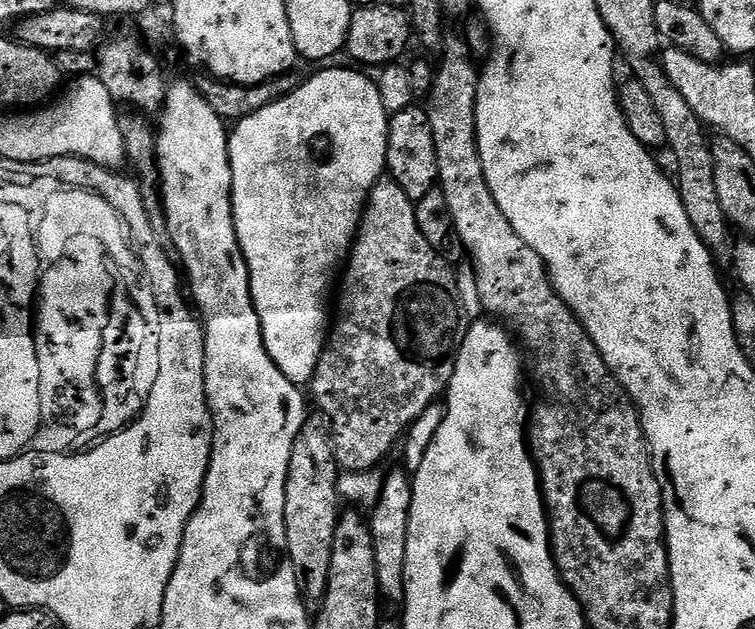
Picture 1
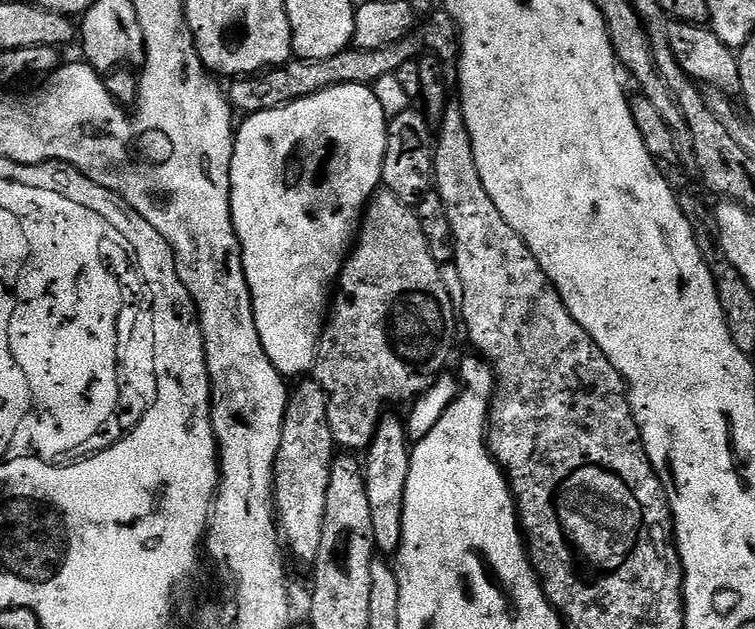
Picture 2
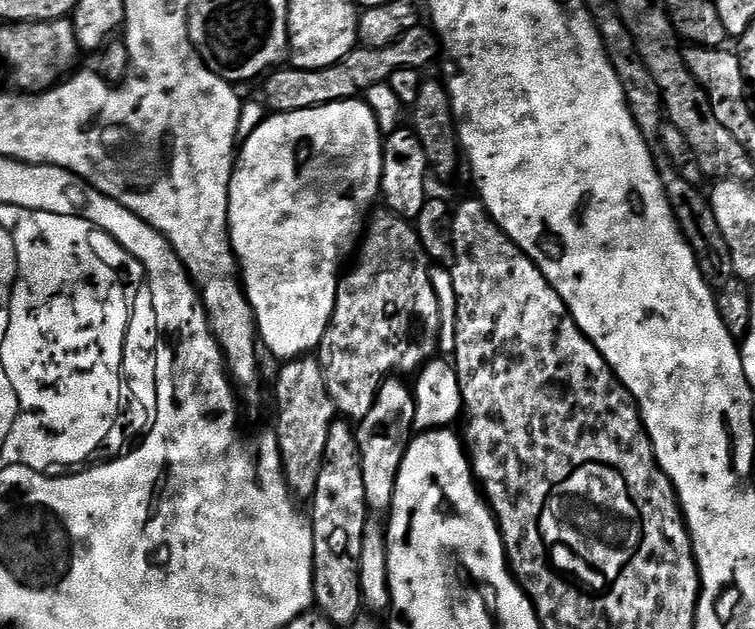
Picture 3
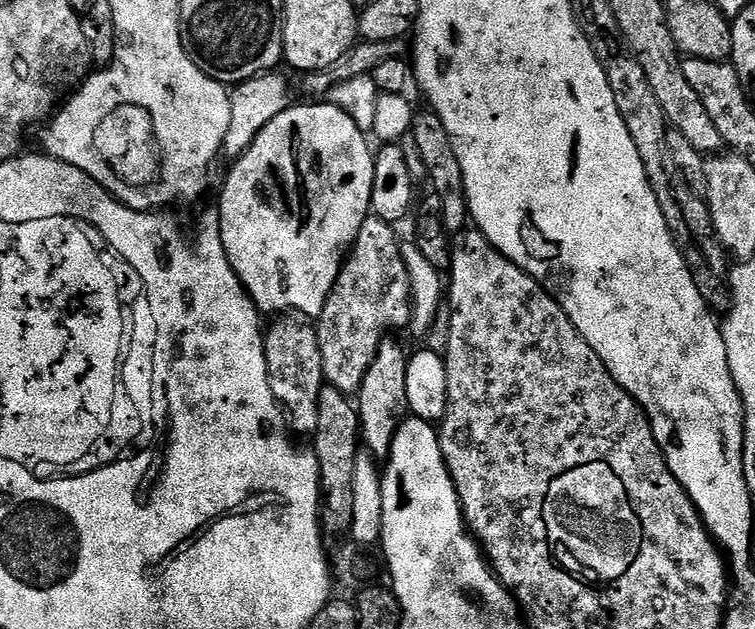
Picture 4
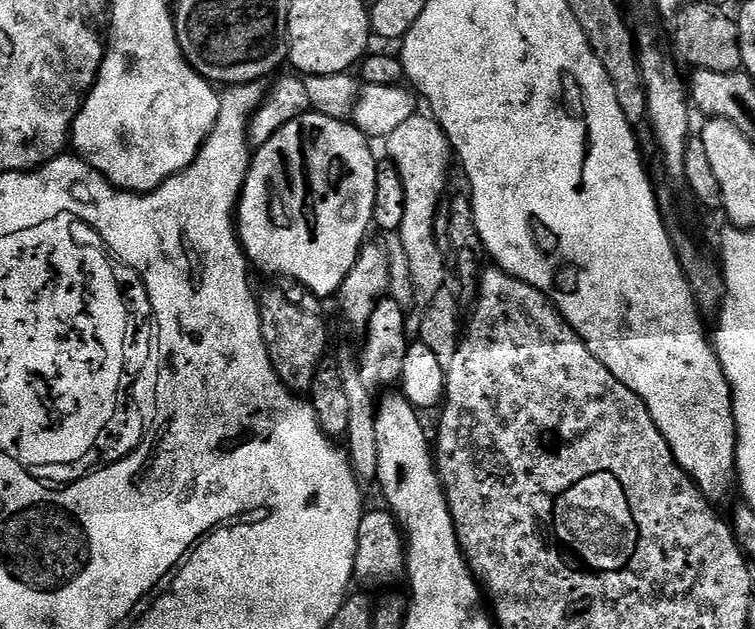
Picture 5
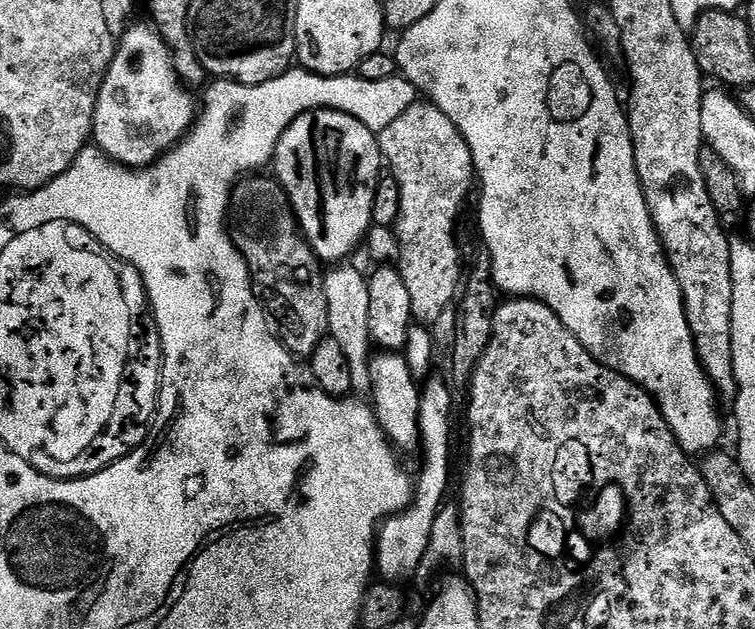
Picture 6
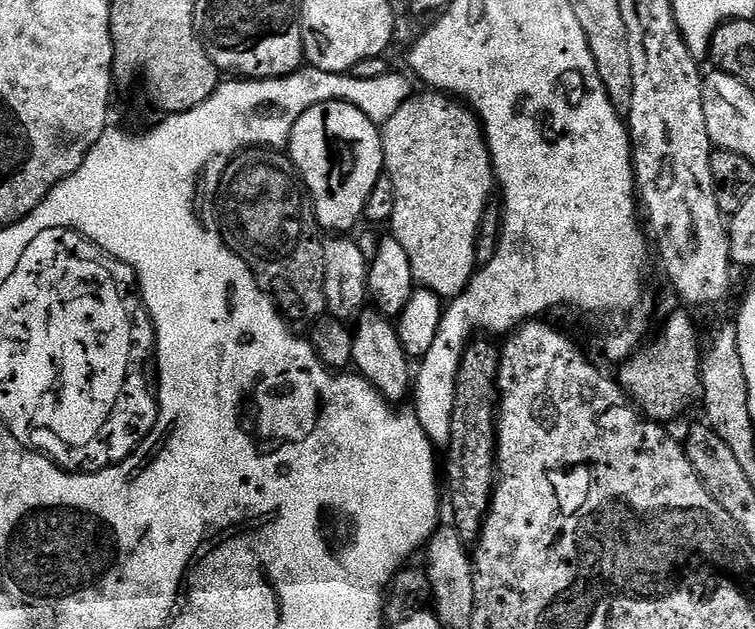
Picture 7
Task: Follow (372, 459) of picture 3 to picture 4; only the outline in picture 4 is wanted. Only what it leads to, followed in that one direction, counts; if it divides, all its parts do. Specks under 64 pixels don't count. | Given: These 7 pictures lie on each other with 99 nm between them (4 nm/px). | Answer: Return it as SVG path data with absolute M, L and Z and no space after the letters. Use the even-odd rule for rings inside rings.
M386 338L378 346L378 354L370 370L366 370L366 378L362 378L362 386L358 393L362 444L380 462L387 461L394 442L394 434L398 434L400 423L409 415L406 398L409 353L404 352L403 346L392 339L396 338Z

